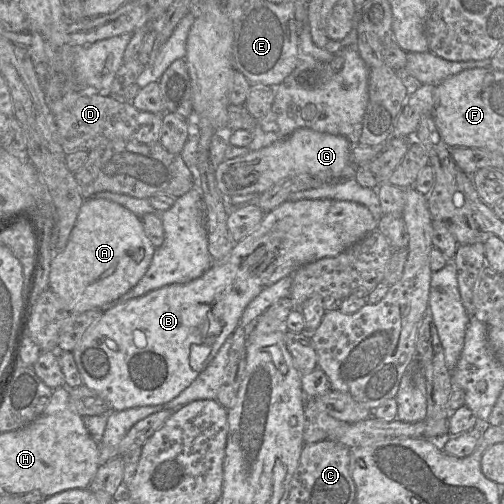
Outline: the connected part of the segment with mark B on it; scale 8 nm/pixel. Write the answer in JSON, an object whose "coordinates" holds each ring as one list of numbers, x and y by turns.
{"coordinates":[[304,199,286,201,274,210,265,214,259,226,249,233,243,240,236,243,230,254,223,261,213,263,199,278,184,284,170,284,147,294,118,303,104,310,99,319,94,321,84,332,73,349,73,357,83,380,83,384,96,391,109,405,111,411,122,411,142,406,166,404,186,389,196,377,208,366,217,352,231,337,239,325,240,318,247,305,265,288,276,283,283,277,292,275,300,267,326,257,335,257,361,240,365,235,376,230,378,223,374,220,369,209,359,203,332,199]]}

